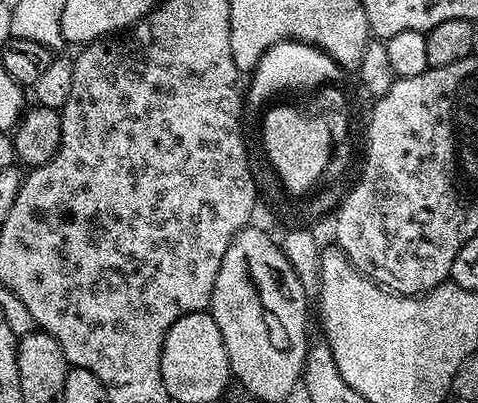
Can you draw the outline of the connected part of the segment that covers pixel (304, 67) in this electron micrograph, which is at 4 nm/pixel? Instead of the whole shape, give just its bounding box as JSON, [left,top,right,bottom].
[245,41,339,106]

